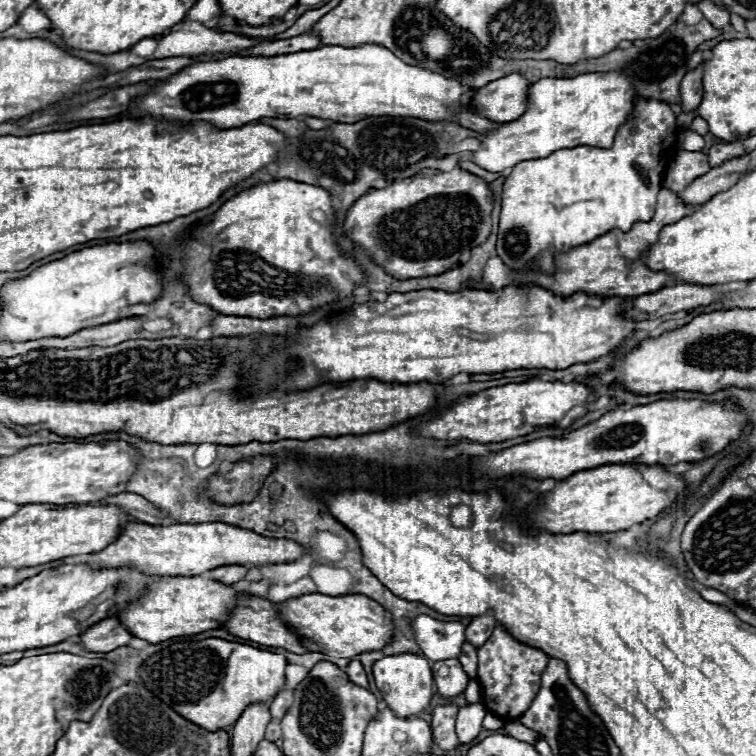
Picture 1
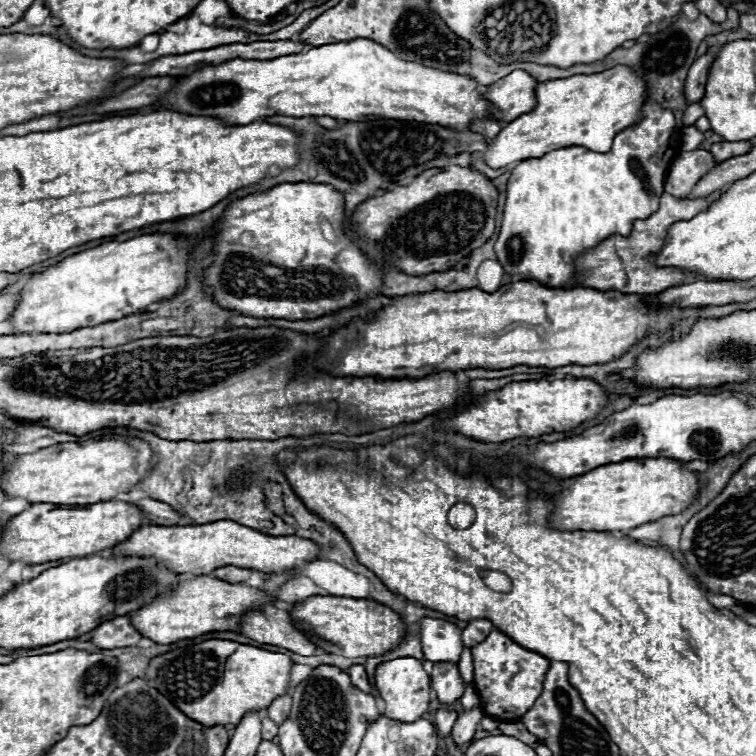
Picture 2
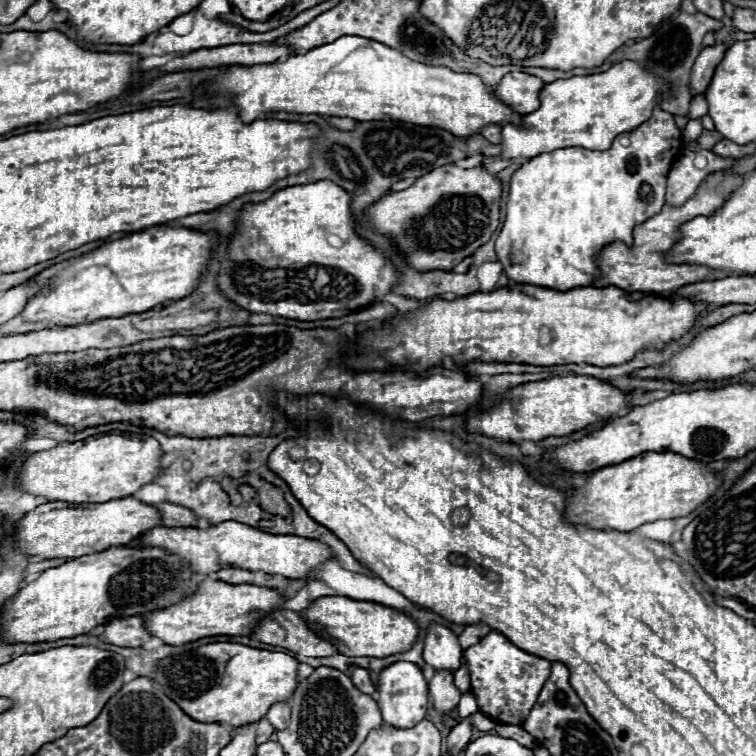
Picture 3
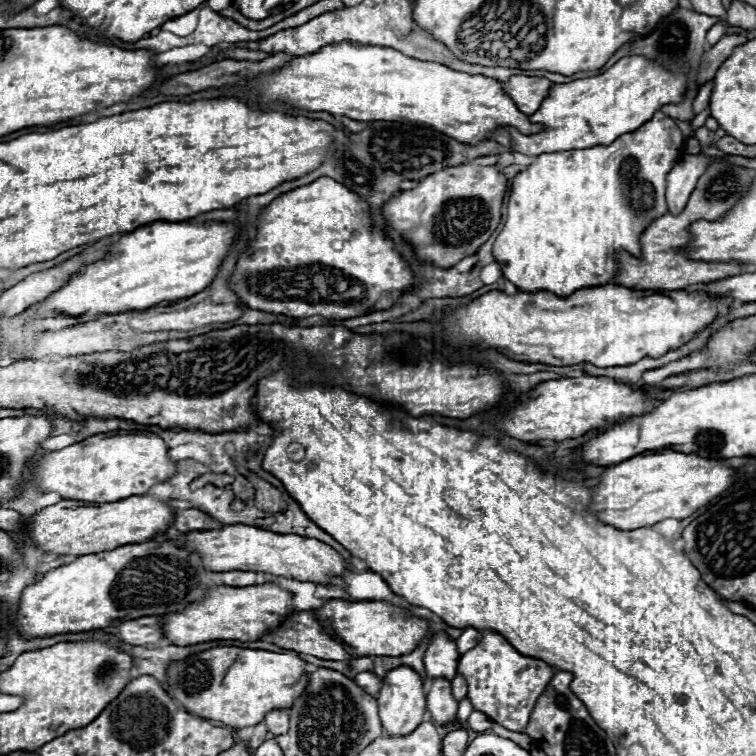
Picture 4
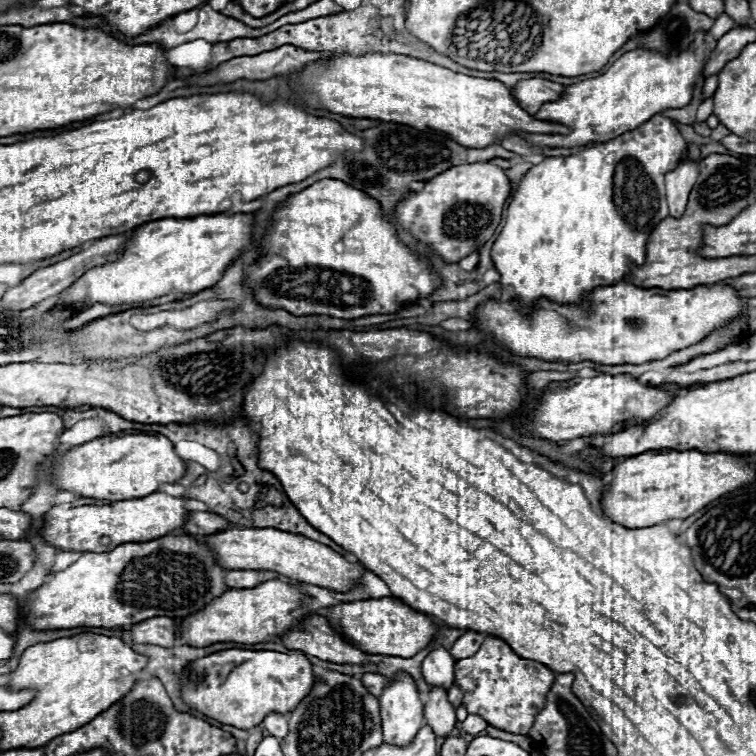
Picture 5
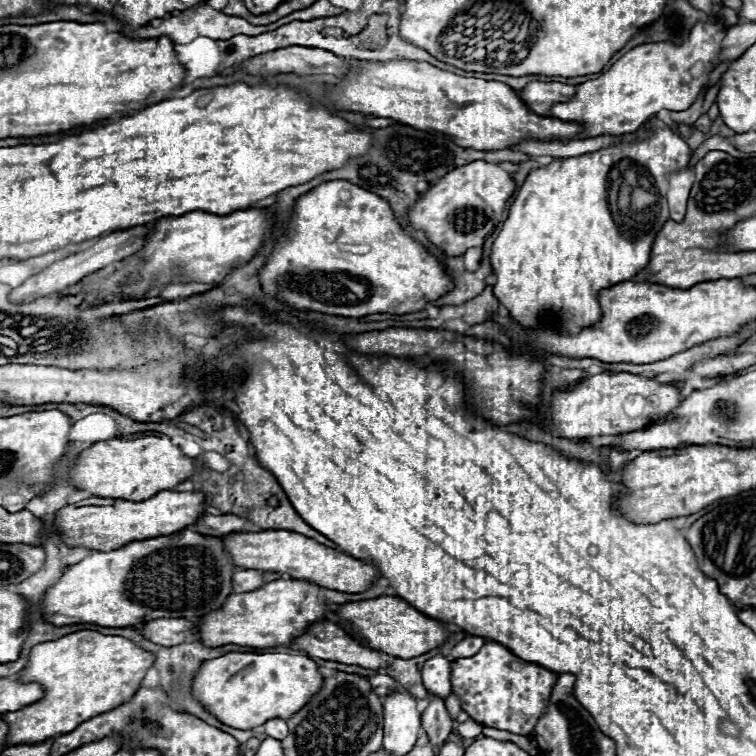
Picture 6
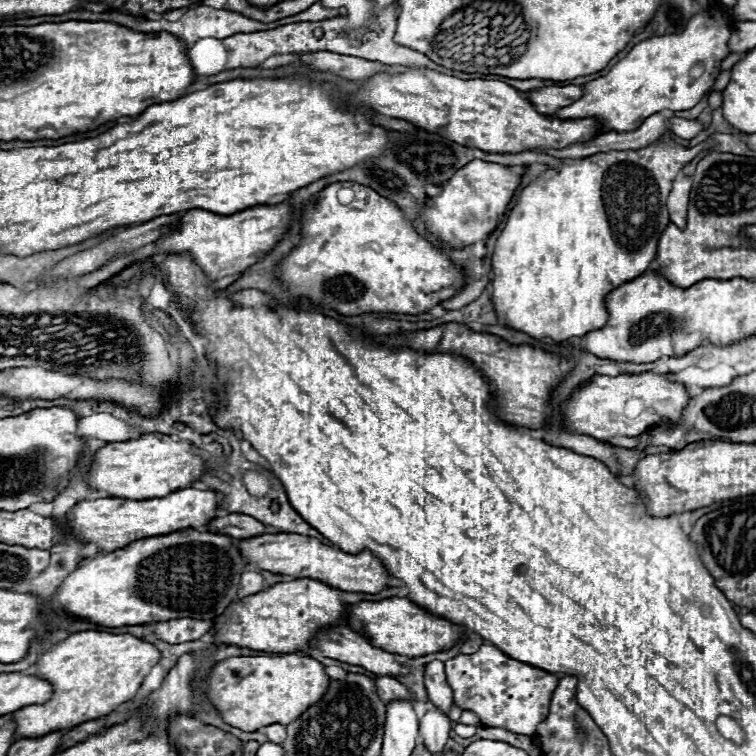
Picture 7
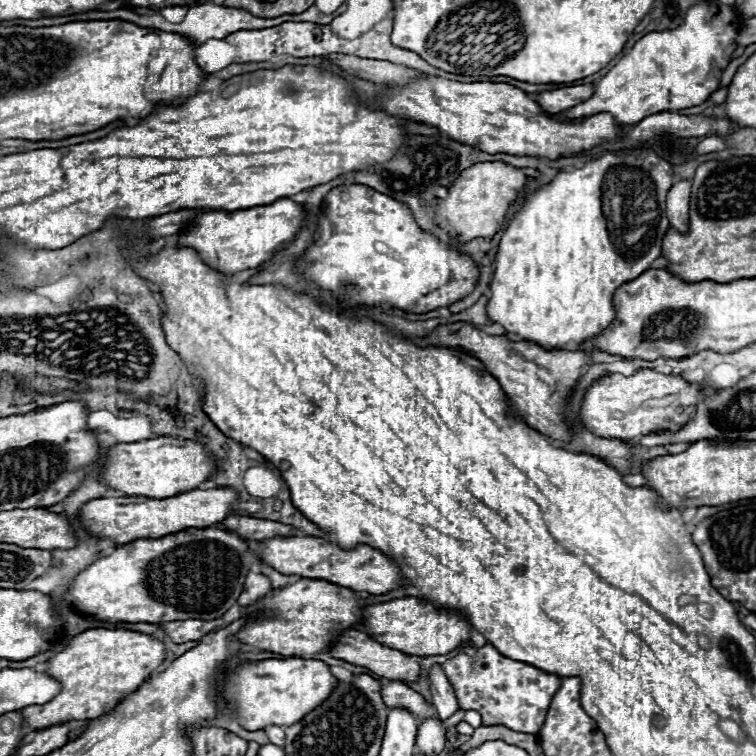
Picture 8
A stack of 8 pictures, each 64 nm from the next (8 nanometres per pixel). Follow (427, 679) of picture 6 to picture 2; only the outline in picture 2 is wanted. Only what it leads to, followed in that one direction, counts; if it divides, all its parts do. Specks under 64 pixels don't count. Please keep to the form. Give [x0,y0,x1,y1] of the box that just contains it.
[420,618,462,662]

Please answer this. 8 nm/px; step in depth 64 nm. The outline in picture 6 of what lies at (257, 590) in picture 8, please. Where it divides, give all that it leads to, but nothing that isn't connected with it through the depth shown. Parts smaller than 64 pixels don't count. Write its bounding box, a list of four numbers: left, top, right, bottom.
[234,570,262,592]

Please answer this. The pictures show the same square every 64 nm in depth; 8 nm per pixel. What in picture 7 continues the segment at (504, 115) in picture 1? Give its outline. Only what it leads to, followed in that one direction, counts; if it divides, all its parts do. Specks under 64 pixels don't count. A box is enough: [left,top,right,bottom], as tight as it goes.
[526,86,582,114]

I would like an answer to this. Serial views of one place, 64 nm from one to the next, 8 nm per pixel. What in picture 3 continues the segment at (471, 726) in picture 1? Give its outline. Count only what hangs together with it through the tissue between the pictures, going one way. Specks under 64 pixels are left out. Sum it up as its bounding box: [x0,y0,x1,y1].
[448,716,472,754]

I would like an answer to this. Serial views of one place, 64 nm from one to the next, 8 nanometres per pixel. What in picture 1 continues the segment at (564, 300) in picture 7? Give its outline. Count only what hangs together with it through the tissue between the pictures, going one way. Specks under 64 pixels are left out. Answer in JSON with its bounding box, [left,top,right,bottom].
[496,98,676,272]

